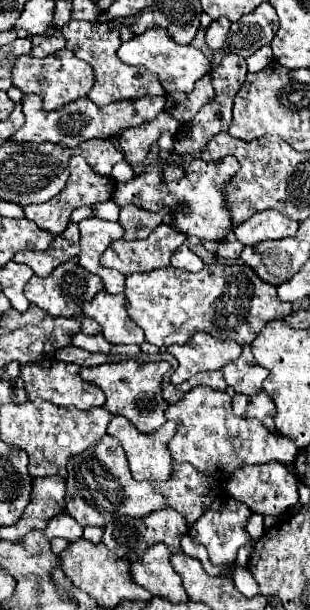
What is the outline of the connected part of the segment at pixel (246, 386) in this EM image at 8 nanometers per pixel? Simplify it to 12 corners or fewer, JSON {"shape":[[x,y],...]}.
{"shape":[[249,347],[223,367],[227,385],[253,395],[269,371],[255,363]]}

